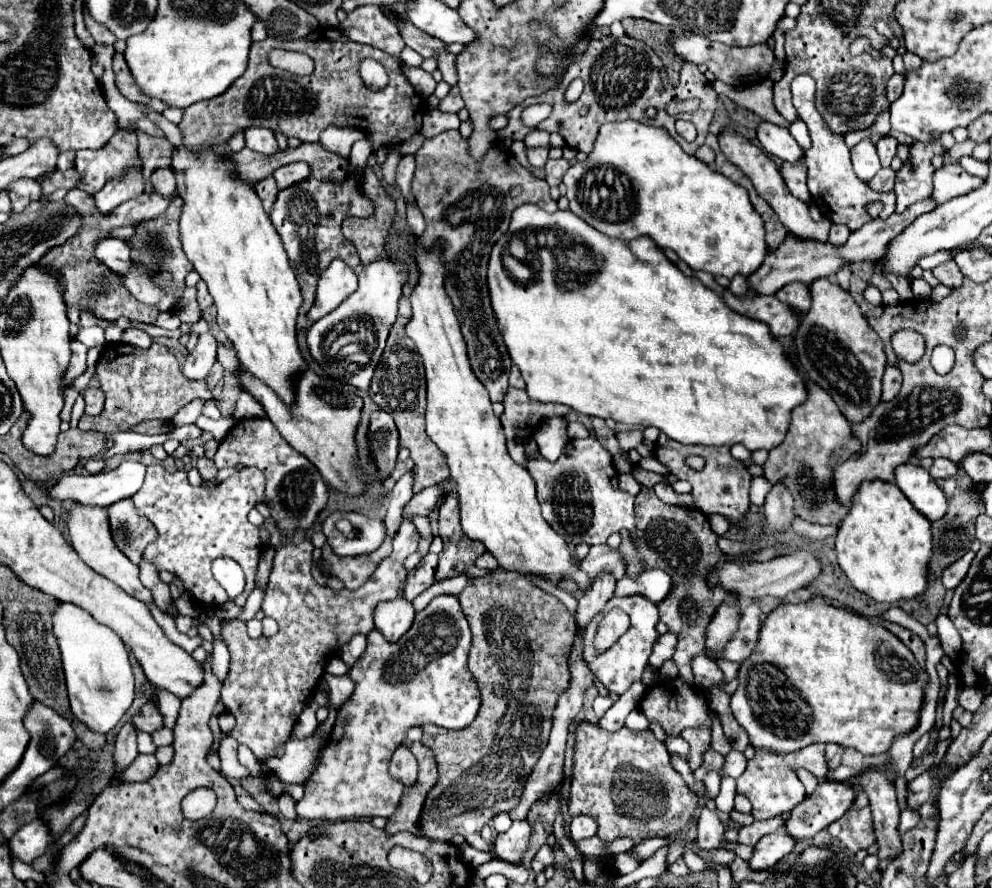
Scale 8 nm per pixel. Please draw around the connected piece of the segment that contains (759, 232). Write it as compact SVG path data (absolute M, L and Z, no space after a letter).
M637 121L605 123L599 129L593 153L585 161L571 165L563 175L563 183L567 185L569 209L591 227L623 241L643 235L651 237L659 249L673 249L693 271L699 269L723 277L749 277L761 267L767 255L763 219L755 213L747 191L697 157L687 155L661 127Z

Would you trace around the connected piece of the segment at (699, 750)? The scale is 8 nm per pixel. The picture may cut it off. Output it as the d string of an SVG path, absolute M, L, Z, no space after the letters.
M703 726L699 728L685 729L681 736L689 743L690 753L687 757L687 763L691 767L691 771L695 773L701 763L703 763L703 753L709 749L711 745L711 731L709 728Z

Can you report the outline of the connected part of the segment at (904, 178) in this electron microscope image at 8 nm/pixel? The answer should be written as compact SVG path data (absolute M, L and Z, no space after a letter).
M939 139L933 143L915 143L911 147L911 163L903 165L897 171L895 179L895 193L897 193L897 213L903 213L915 201L923 201L931 197L933 191L933 155L943 155L945 149L941 147Z

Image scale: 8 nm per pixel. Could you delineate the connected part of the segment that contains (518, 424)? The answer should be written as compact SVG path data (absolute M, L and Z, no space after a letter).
M509 387L503 405L505 411L501 415L501 423L505 437L517 441L529 441L533 427L543 417L565 417L571 411L567 405L533 401L523 389L515 389L515 387Z

